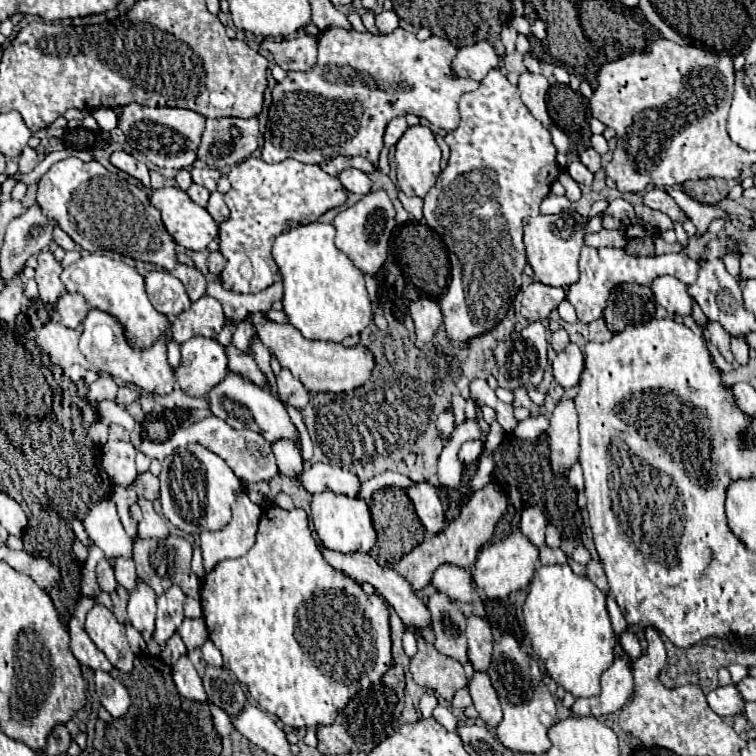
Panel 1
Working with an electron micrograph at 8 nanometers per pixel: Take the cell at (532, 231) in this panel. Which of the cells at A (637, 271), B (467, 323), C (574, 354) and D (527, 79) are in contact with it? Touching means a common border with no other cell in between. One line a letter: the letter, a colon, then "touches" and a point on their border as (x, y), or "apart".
A: touches (578, 269)
B: touches (523, 234)
C: apart
D: apart

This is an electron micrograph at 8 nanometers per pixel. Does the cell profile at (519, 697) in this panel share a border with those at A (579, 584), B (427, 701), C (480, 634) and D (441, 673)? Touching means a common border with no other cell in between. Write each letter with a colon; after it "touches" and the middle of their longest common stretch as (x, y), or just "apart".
A: touches (536, 658)
B: apart
C: touches (491, 654)
D: apart

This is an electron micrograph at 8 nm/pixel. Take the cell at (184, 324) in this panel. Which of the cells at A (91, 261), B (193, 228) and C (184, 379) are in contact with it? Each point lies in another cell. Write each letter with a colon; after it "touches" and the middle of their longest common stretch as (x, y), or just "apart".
A: touches (169, 326)
B: apart
C: touches (197, 336)

